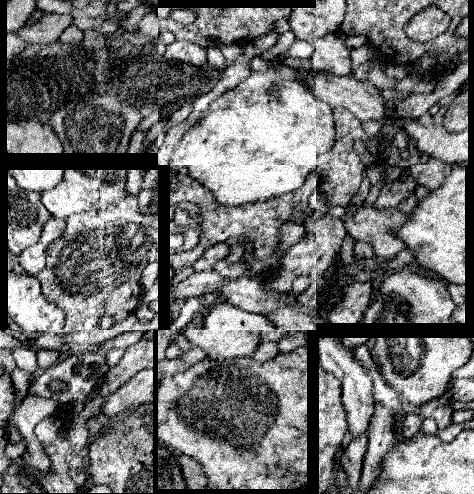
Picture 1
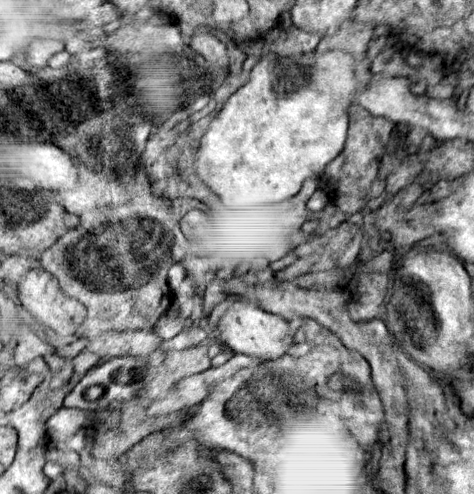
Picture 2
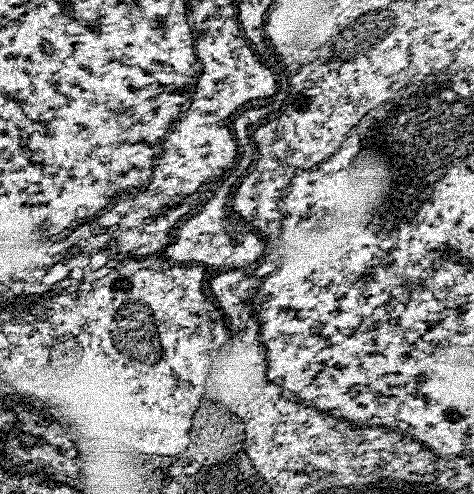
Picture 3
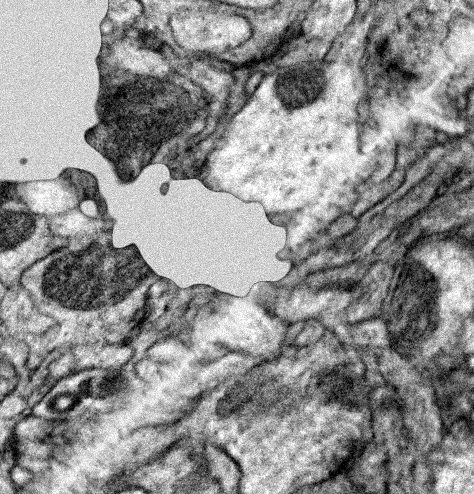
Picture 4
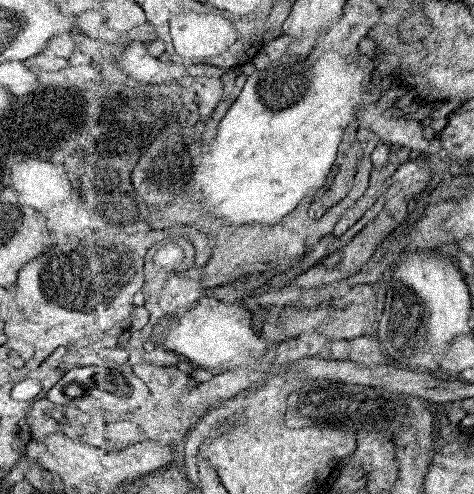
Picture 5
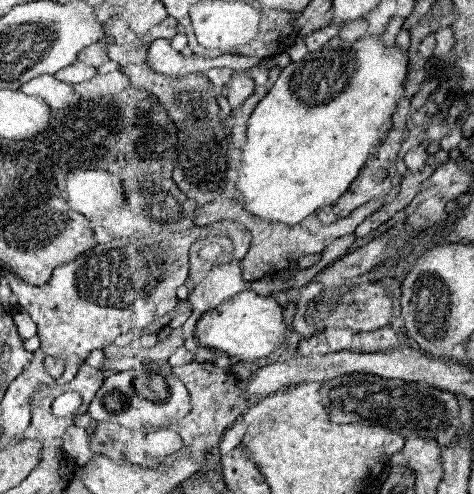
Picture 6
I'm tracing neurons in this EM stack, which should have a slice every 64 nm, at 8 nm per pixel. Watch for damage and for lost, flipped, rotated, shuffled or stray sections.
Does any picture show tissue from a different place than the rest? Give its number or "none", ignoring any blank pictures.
3

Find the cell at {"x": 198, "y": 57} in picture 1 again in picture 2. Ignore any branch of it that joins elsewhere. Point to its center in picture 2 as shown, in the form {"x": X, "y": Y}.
{"x": 210, "y": 48}

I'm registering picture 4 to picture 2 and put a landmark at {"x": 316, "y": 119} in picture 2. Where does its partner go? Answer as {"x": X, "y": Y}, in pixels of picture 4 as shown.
{"x": 327, "y": 124}

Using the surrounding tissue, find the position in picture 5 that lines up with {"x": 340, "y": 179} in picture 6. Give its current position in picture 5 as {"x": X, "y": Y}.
{"x": 315, "y": 175}

